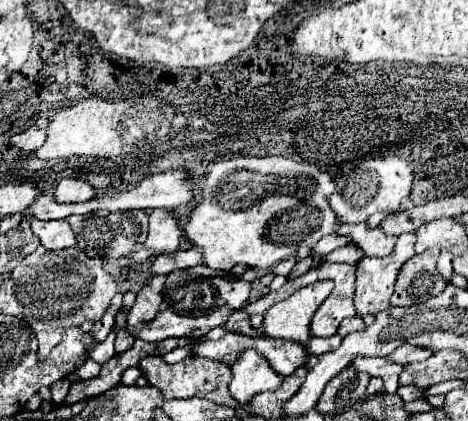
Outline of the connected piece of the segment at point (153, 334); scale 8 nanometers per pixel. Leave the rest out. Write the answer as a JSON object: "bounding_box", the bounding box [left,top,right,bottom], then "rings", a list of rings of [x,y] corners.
{"bounding_box":[126,307,232,343],"rings":[[[220,307],[200,317],[184,317],[184,315],[176,315],[170,309],[162,309],[156,313],[152,321],[138,323],[136,327],[126,325],[126,329],[134,337],[160,343],[162,339],[168,337],[202,337],[210,329],[224,325],[224,319],[228,319],[230,315],[232,315],[230,307]]]}

